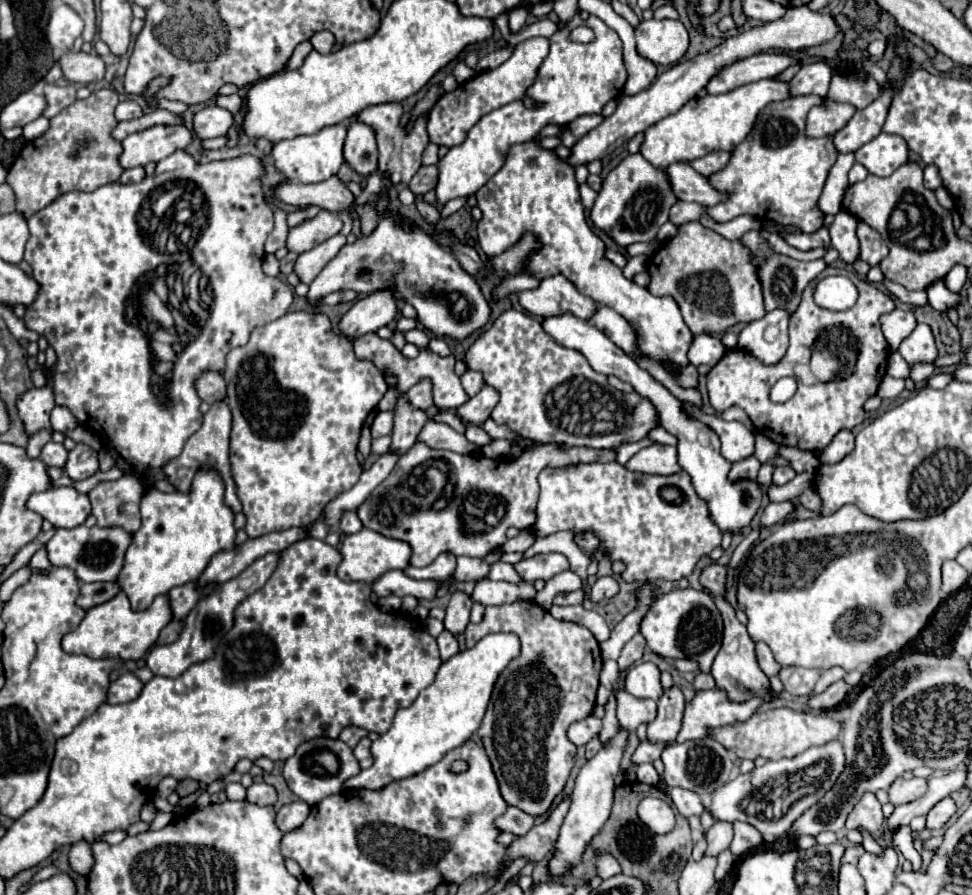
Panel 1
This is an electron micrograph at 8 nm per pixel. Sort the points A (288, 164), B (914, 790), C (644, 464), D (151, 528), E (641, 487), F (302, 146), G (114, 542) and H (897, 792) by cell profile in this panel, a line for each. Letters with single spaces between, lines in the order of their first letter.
A F
B H
C
D
E
G

